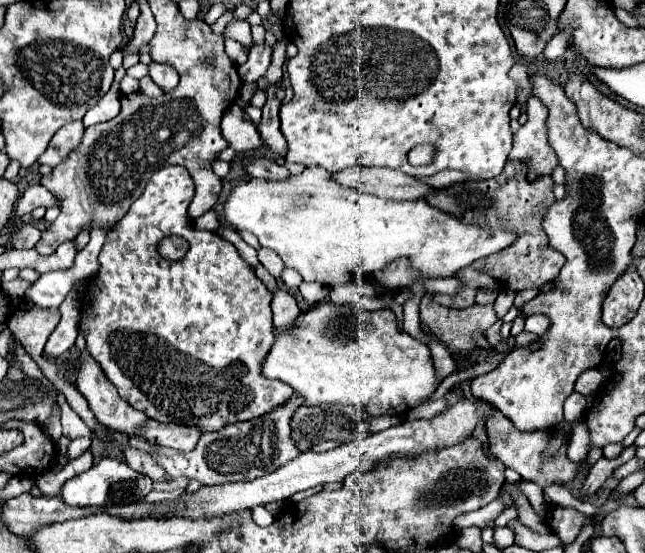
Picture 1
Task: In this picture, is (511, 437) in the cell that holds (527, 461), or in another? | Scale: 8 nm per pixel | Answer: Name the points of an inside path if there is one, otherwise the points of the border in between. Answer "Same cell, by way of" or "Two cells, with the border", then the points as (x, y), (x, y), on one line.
Same cell, by way of (529, 444)

